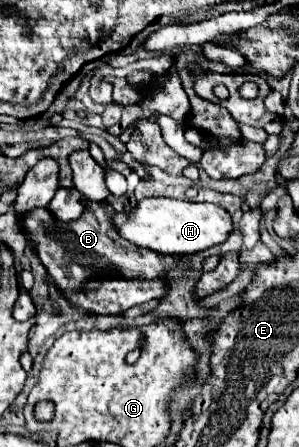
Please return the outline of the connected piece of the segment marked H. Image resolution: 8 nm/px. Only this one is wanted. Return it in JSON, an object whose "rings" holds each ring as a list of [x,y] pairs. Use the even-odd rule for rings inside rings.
{"rings":[[[143,198],[133,208],[117,214],[119,236],[133,242],[135,246],[149,248],[161,254],[195,254],[209,246],[225,242],[231,232],[231,216],[217,204],[189,202],[175,198]]]}

